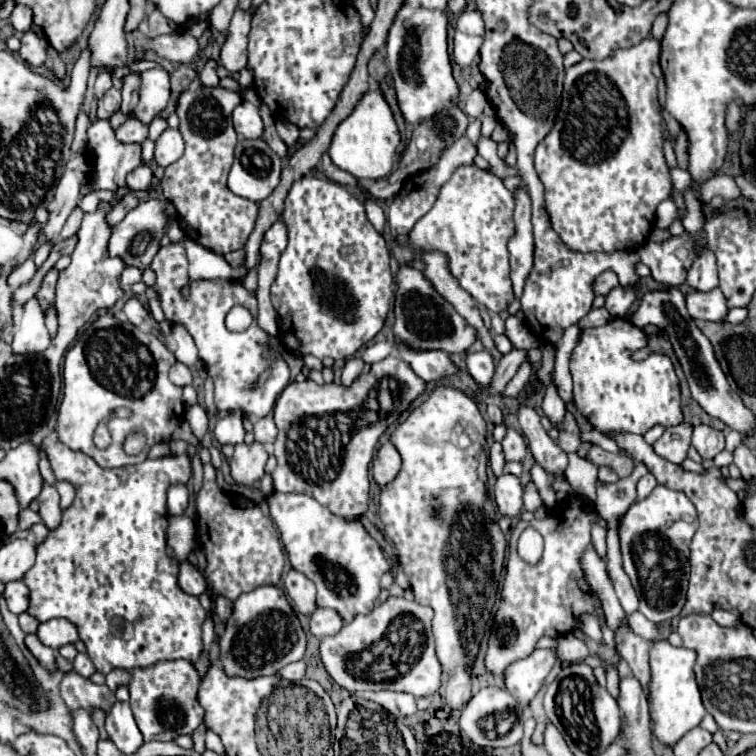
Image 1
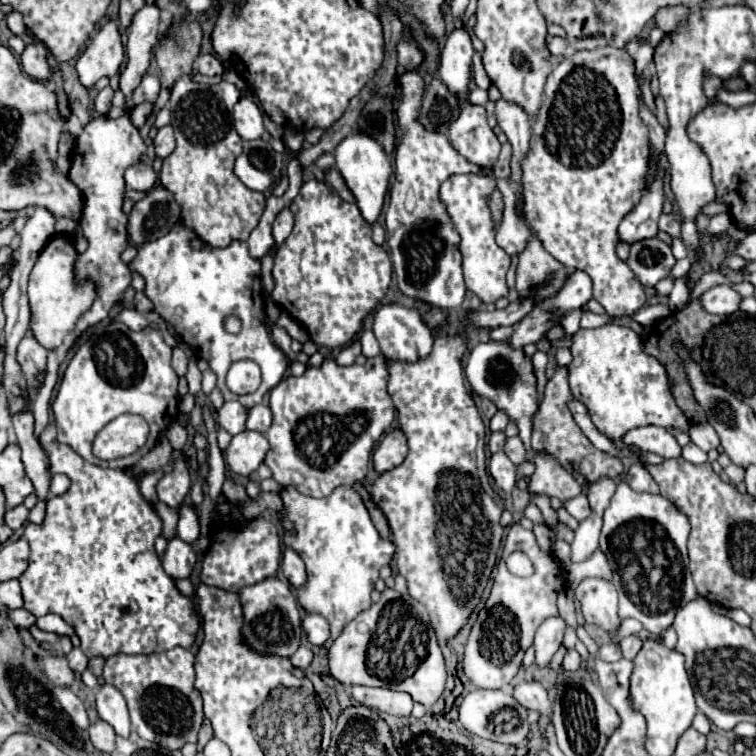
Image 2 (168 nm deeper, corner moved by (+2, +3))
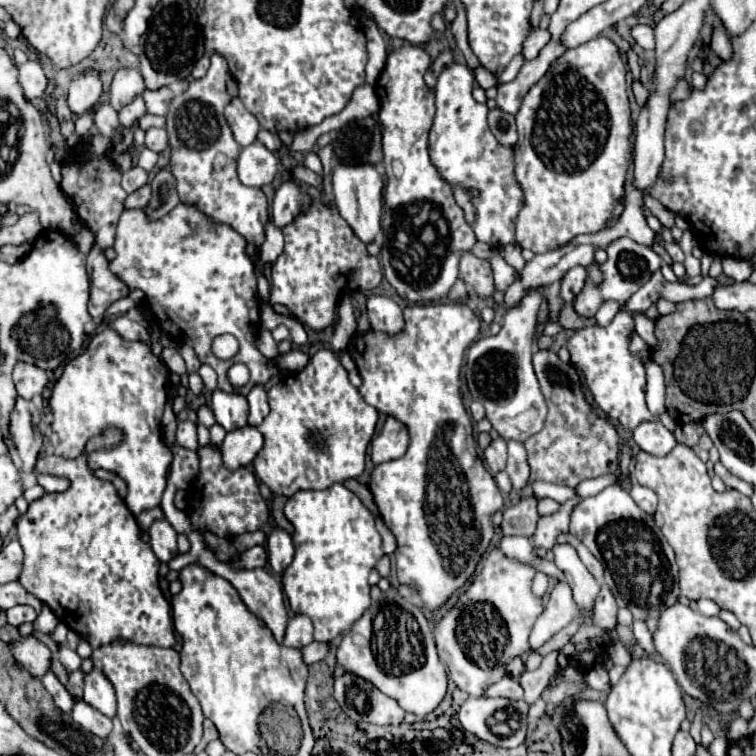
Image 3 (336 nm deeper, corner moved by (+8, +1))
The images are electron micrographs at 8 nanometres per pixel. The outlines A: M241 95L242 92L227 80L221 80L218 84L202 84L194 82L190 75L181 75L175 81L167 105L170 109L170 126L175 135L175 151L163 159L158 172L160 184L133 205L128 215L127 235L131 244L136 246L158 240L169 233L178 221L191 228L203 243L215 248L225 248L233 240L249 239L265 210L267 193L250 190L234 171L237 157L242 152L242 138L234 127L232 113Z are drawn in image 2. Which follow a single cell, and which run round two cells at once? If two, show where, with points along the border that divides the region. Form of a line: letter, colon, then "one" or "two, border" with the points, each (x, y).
A: two, border (159, 184), (162, 184), (174, 196), (180, 208), (180, 220)

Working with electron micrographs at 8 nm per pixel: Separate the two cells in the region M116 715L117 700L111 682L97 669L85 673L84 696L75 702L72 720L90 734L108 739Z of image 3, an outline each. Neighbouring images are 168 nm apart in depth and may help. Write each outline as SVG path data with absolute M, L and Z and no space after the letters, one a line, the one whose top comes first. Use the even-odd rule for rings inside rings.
M97 669L85 673L82 699L104 714L106 718L114 719L117 715L115 690L105 674Z
M83 699L75 702L70 717L77 725L81 725L82 729L102 739L108 739L109 733L113 729L112 719L106 718L104 714L101 714Z

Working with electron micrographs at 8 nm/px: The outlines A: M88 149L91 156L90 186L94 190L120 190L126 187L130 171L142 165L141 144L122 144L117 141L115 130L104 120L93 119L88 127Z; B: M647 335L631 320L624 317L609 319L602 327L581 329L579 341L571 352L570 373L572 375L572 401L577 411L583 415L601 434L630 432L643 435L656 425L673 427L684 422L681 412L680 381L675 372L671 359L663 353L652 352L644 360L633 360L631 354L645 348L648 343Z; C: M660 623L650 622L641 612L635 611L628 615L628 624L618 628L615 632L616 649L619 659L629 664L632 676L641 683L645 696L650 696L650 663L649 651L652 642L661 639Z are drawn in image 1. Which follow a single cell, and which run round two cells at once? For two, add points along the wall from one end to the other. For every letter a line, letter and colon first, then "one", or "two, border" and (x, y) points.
A: one
B: one
C: two, border (626, 625), (636, 634), (651, 642)

